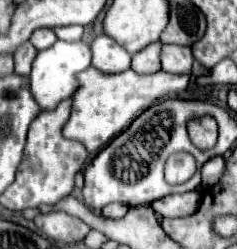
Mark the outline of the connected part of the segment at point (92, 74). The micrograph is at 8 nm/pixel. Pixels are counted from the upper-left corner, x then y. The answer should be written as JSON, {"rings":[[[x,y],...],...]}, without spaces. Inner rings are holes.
{"rings":[[[89,67],[79,77],[79,93],[73,95],[71,117],[63,129],[67,139],[75,139],[87,147],[89,153],[101,151],[115,135],[123,133],[143,111],[151,105],[161,103],[165,99],[177,97],[181,91],[187,89],[189,75],[171,75],[167,71],[157,71],[151,75],[135,73],[127,69],[123,73],[103,73],[95,67]]]}

